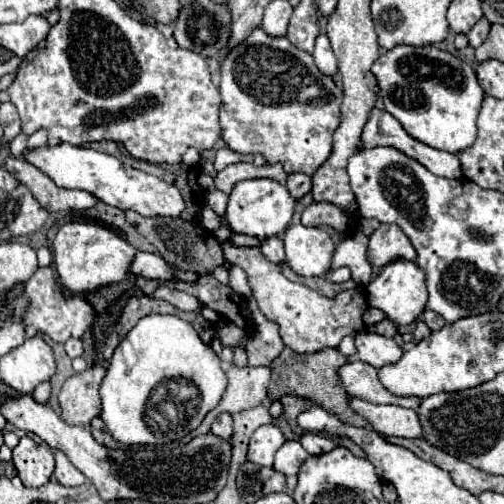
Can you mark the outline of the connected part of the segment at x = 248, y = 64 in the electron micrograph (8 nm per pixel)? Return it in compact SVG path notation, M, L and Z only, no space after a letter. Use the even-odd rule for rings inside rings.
M255 29L241 45L233 47L233 49L227 53L227 57L221 61L221 85L219 85L219 91L221 91L221 99L223 99L223 101L221 101L221 113L219 113L221 135L223 135L225 143L227 143L227 147L231 147L233 151L237 151L237 153L261 153L261 155L267 159L267 163L271 163L271 165L277 163L277 161L283 163L285 173L301 171L301 173L307 173L307 175L313 175L313 173L329 159L329 155L333 153L333 131L339 127L339 117L341 117L339 107L341 107L343 93L341 93L341 89L333 83L331 77L323 75L323 73L315 67L313 57L311 57L309 53L305 53L305 51L293 47L287 37L271 37L271 35L267 35L263 29Z

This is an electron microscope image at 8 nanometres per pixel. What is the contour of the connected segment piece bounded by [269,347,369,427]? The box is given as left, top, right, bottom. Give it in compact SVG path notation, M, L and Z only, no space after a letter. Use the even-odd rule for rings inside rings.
M285 347L281 351L281 355L271 363L273 377L269 383L269 397L279 399L281 395L299 395L299 397L313 401L315 405L321 405L325 411L337 415L347 425L367 427L369 425L367 419L363 419L361 415L355 415L355 411L351 411L349 395L343 389L343 385L339 383L339 367L343 367L343 363L347 363L347 357L341 355L337 349L323 349L313 355L299 355L295 351L291 351L289 347Z

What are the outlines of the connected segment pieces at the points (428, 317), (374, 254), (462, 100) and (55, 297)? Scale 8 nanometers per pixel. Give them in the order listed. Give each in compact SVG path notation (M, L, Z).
M425 311L425 313L423 313L423 321L427 323L427 327L429 327L431 331L439 331L439 329L445 325L445 319L443 319L439 313L435 313L435 311Z
M379 225L369 239L369 261L377 267L395 259L417 259L417 253L407 235L397 225Z
M397 45L373 63L371 73L377 79L385 111L391 113L411 137L449 153L473 145L477 137L475 121L485 93L471 65L435 45Z
M51 267L37 269L33 273L33 277L25 283L23 295L29 301L29 307L27 307L25 315L21 317L25 337L35 337L37 333L43 333L43 335L51 337L55 343L65 343L71 337L81 337L85 333L85 329L93 323L93 317L95 317L93 307L81 295L67 295L67 293L59 291L55 273Z

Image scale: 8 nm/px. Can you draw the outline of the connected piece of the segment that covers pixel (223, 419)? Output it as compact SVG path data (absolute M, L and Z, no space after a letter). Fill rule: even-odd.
M223 413L223 415L219 415L219 417L213 421L211 433L213 433L213 435L219 435L221 439L229 439L229 437L231 437L231 431L233 431L231 423L233 423L233 421L231 421L231 415Z

